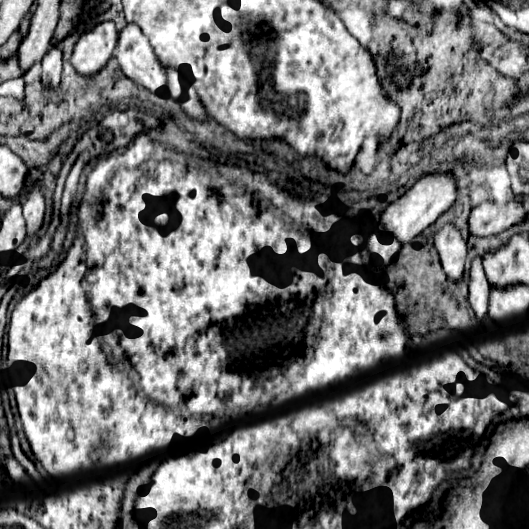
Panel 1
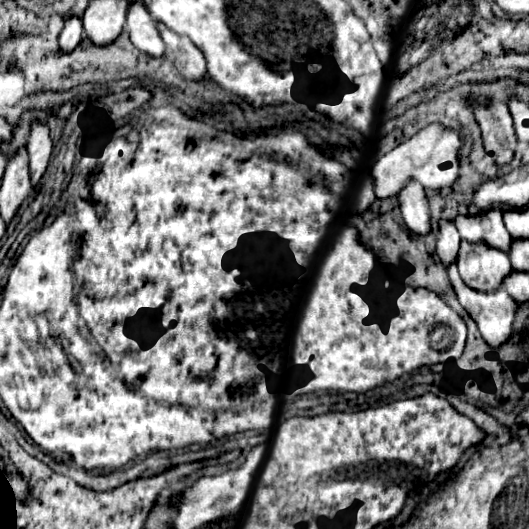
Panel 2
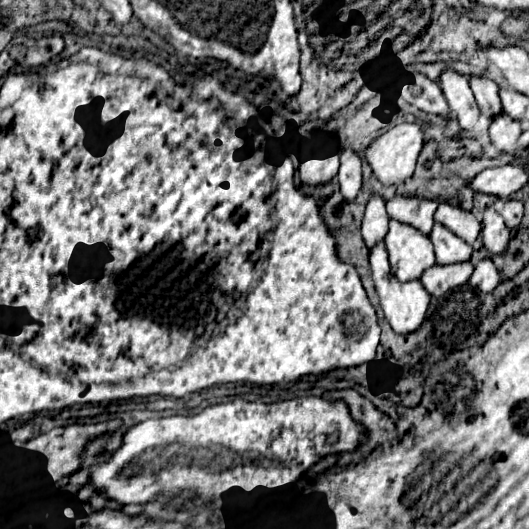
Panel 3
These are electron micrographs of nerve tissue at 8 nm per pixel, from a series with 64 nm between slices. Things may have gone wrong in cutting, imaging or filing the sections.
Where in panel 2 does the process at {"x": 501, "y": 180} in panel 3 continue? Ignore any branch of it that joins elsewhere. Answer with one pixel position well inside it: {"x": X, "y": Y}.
{"x": 527, "y": 182}

